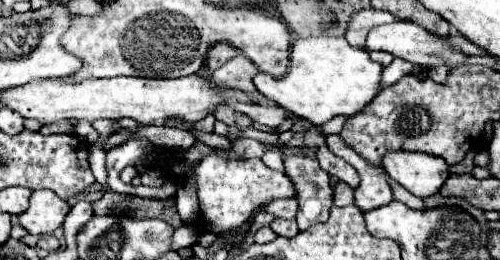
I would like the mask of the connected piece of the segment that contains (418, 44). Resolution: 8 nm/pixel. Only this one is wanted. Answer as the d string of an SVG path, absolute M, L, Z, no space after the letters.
M394 22L394 24L382 24L382 26L374 26L368 30L366 34L366 48L368 50L382 50L382 52L390 52L396 58L404 58L416 66L422 68L436 68L436 66L460 66L464 62L462 52L452 50L444 40L440 40L436 34L430 34L428 30L420 28L414 22Z

